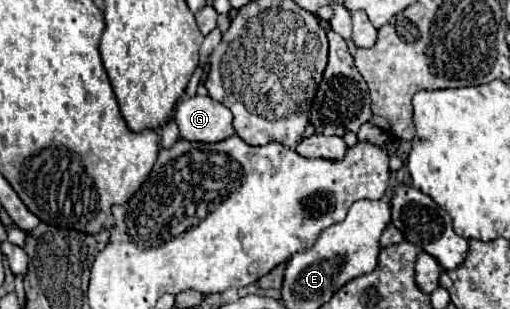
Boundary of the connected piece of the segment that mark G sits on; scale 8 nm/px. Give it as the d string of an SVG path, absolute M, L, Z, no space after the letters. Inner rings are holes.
M185 97L173 115L181 139L215 143L235 135L231 111L211 97Z

